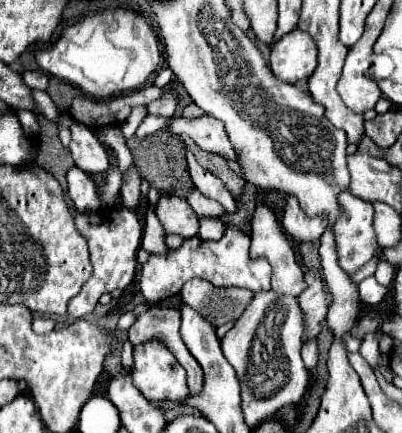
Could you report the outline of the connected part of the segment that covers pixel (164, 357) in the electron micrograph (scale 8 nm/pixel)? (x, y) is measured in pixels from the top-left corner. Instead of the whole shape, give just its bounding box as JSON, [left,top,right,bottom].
[130,338,190,402]

